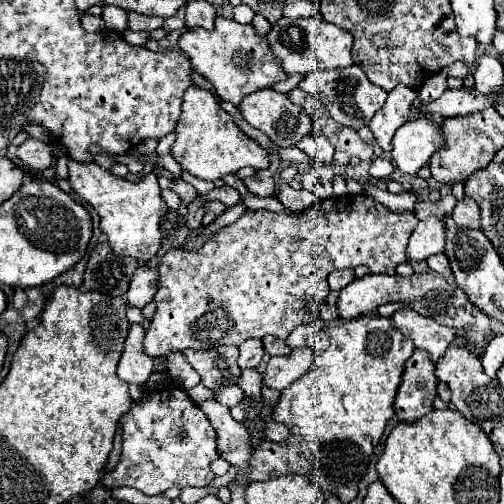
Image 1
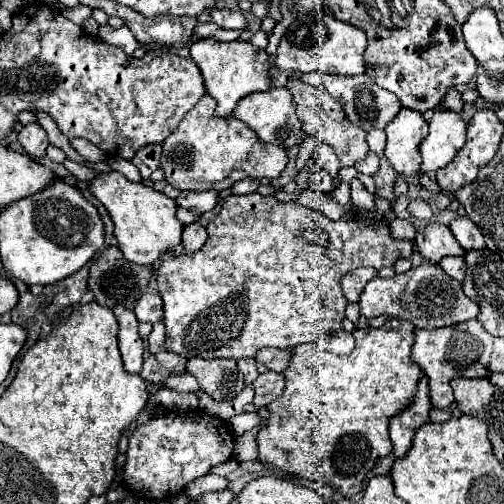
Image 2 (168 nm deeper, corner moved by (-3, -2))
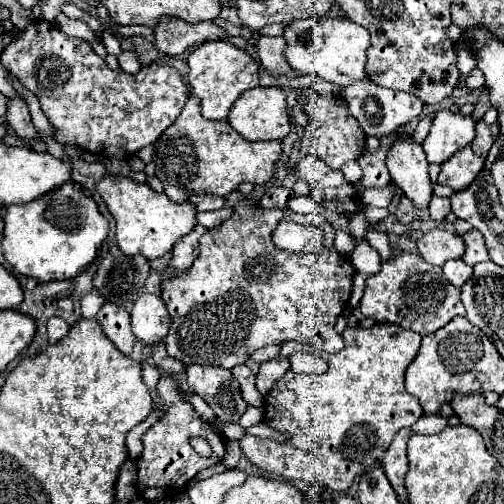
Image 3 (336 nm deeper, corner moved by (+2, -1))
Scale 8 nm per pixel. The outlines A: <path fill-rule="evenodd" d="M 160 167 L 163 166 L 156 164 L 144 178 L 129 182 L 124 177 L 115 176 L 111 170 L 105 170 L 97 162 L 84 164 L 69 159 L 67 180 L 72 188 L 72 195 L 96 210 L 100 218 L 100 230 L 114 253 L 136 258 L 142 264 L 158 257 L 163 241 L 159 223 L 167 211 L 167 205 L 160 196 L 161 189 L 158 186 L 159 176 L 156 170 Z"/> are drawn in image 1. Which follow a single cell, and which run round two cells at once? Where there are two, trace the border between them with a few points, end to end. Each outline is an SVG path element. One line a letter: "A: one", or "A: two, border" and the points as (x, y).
A: one

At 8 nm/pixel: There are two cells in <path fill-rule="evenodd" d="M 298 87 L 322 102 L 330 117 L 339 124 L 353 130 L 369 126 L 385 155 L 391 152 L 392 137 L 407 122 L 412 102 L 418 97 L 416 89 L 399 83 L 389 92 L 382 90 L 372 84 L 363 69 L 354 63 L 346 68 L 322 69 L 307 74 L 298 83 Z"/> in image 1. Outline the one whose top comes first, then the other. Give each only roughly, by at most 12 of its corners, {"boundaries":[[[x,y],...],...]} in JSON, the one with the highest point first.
{"boundaries":[[[354,63],[307,74],[298,87],[334,121],[369,126],[386,90]],[[398,83],[370,121],[385,155],[407,122],[416,89]]]}

